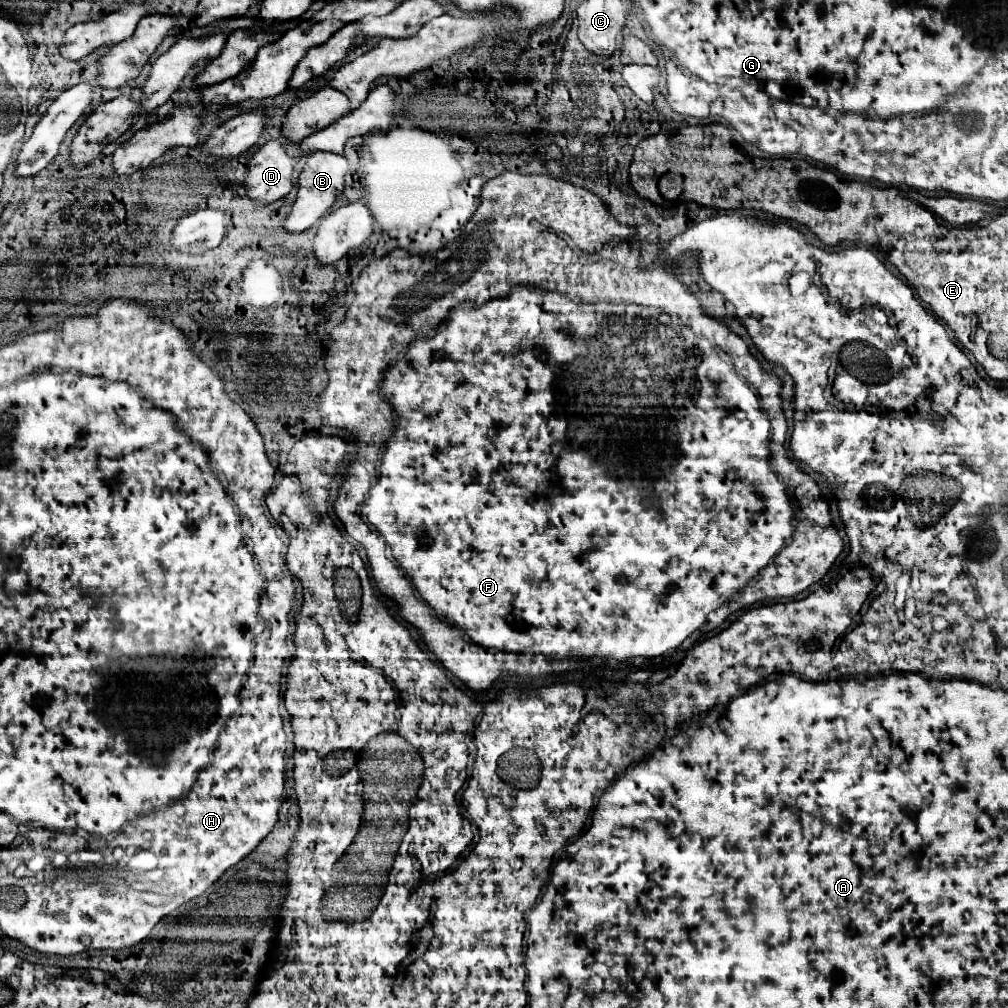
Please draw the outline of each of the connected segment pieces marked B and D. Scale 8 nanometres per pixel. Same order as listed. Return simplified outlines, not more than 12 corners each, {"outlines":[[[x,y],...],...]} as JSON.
{"outlines":[[[311,153],[283,227],[313,227],[343,193],[343,155]],[[271,139],[249,161],[247,195],[273,203],[293,189],[295,161]]]}

